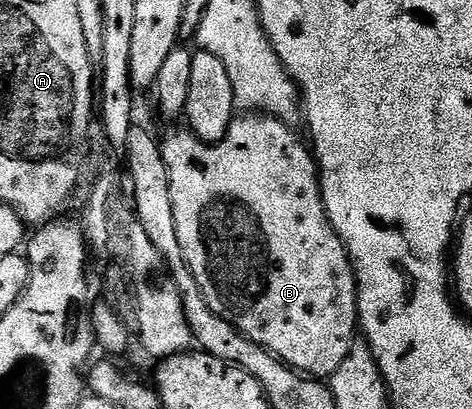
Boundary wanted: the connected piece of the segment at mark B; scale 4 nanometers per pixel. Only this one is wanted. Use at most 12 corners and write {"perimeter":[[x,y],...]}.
{"perimeter":[[164,137],[211,311],[327,380],[359,285],[304,139]]}

